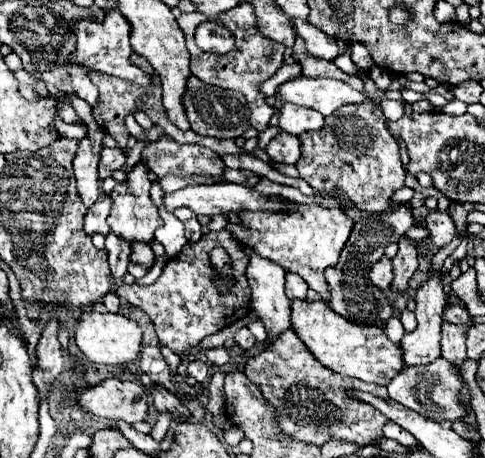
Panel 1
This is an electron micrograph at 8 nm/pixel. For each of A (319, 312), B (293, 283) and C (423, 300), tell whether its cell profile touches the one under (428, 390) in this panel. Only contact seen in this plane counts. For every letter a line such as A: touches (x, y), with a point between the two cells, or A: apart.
A: touches (394, 375)
B: apart
C: touches (423, 364)

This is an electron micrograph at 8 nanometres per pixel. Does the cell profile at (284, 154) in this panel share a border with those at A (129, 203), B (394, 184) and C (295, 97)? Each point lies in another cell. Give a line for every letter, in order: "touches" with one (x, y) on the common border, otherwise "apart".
A: apart
B: touches (301, 149)
C: apart

